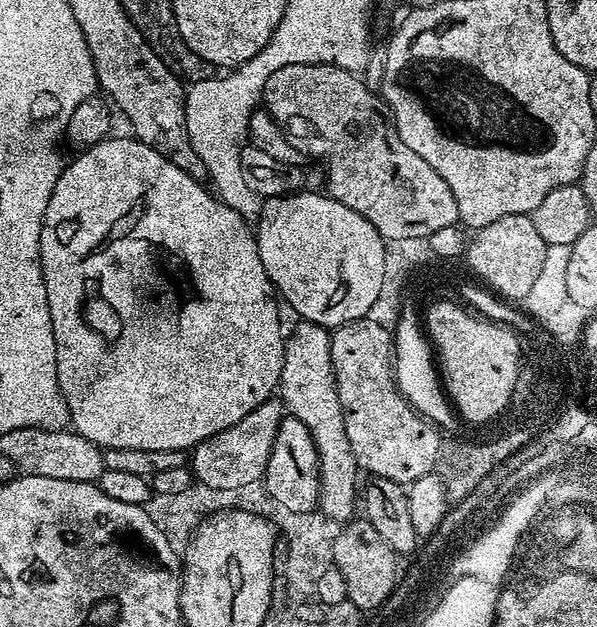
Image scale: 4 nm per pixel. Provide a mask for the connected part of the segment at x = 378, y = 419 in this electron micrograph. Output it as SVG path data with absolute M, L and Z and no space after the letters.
M362 319L352 321L346 325L336 326L331 333L331 363L335 371L335 379L337 380L337 390L339 391L339 403L343 407L343 423L347 427L347 439L351 443L351 451L355 455L358 466L362 470L365 469L374 478L382 477L383 479L394 480L395 483L408 487L412 481L419 479L423 475L434 472L438 468L437 456L443 453L443 437L439 432L438 426L432 421L426 420L418 413L410 404L408 399L401 393L397 386L397 375L394 372L394 334L380 320Z

